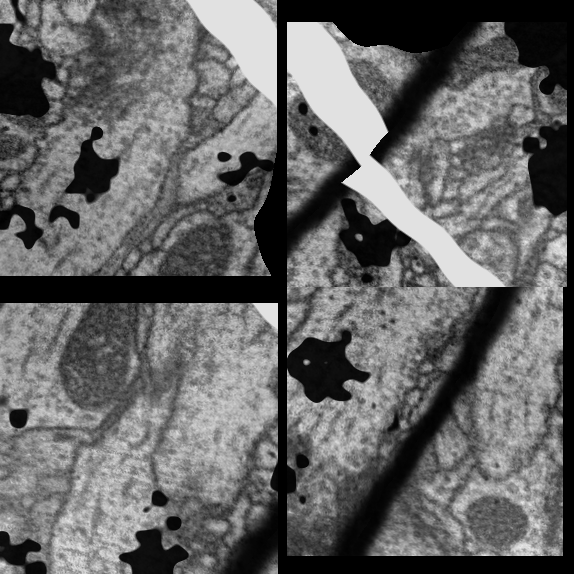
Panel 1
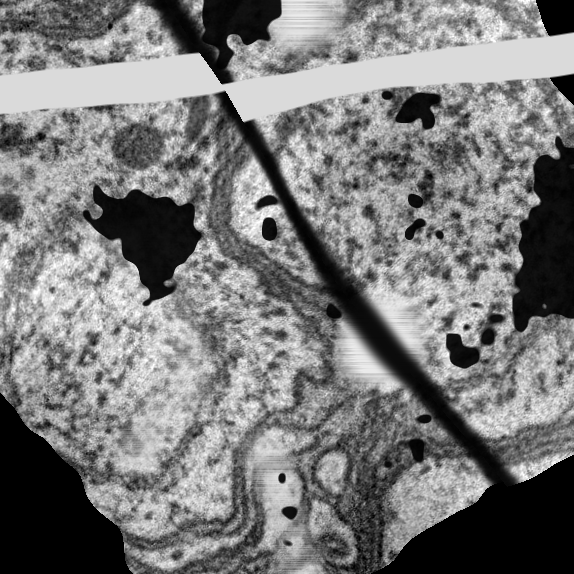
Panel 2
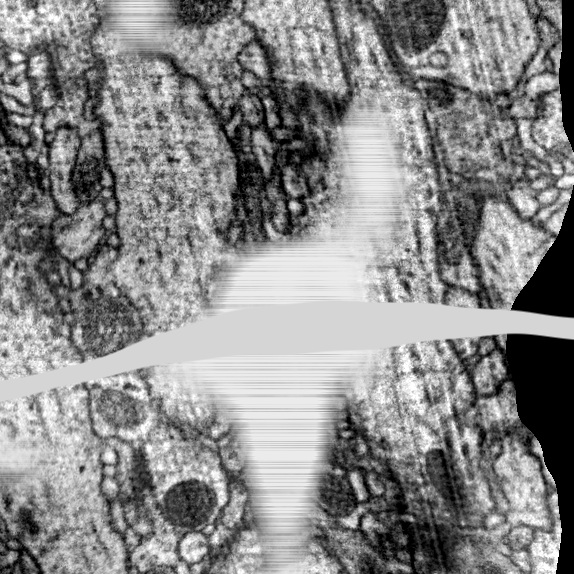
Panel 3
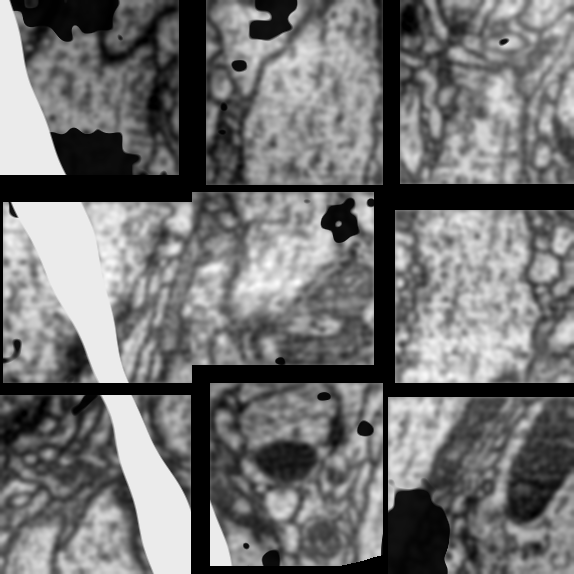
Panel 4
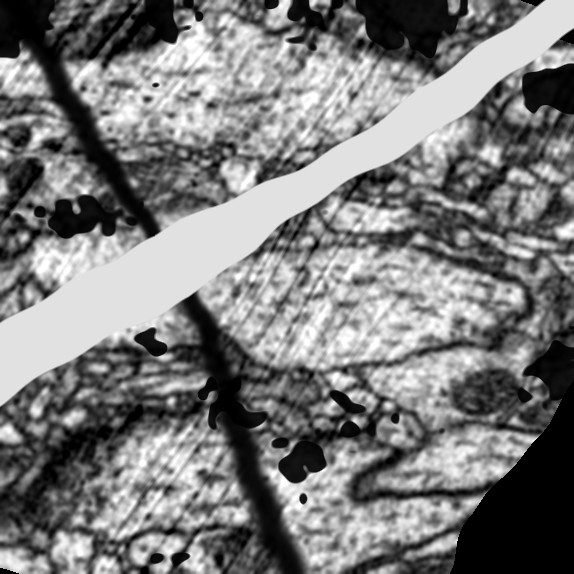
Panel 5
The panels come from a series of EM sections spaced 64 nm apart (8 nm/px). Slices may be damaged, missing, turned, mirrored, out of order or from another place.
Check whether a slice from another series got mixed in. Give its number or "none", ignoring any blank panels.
2

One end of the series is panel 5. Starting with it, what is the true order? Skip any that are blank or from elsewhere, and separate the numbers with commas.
5, 4, 3, 1

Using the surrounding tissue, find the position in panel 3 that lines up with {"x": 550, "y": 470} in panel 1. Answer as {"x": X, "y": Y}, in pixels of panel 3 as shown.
{"x": 145, "y": 448}

